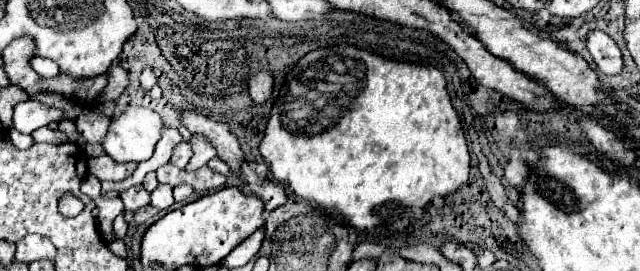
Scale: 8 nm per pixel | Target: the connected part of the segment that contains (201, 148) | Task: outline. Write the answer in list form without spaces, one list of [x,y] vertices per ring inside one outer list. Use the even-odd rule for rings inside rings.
[[[192,136],[190,144],[192,144],[192,150],[194,150],[194,156],[188,162],[186,170],[196,170],[196,168],[204,166],[208,160],[212,160],[212,146],[206,140],[202,140],[198,136]]]

